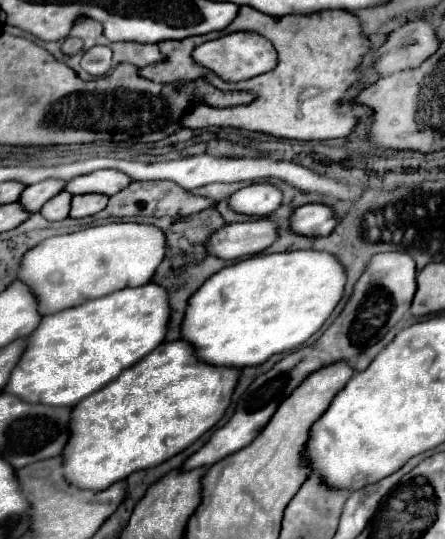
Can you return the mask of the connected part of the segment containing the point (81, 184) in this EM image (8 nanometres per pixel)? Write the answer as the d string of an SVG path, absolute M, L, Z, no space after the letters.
M95 170L85 176L75 176L65 184L65 190L73 196L77 194L105 194L113 196L131 184L129 176L119 170Z

